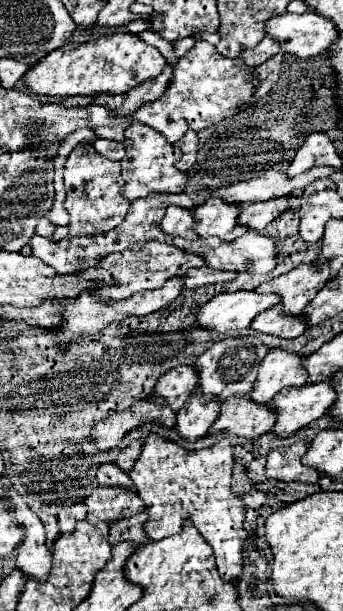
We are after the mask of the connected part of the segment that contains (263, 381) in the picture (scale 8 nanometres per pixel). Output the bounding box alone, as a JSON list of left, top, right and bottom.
[251,347,309,403]

